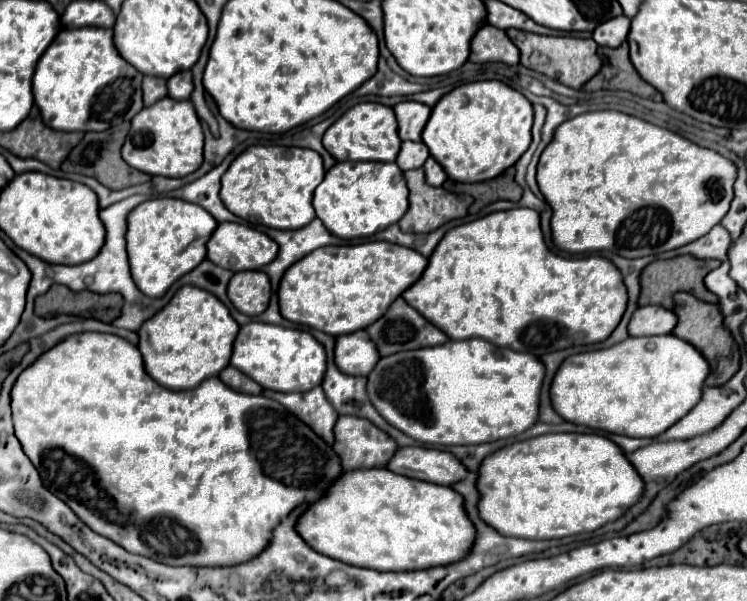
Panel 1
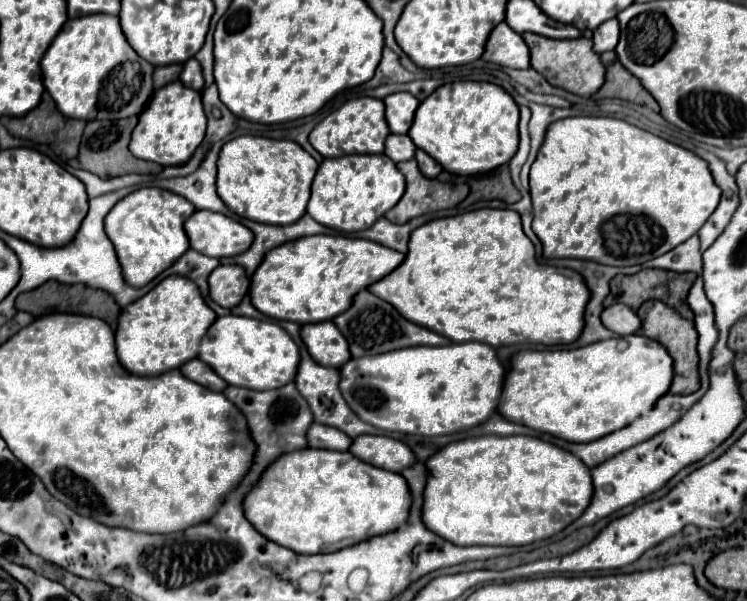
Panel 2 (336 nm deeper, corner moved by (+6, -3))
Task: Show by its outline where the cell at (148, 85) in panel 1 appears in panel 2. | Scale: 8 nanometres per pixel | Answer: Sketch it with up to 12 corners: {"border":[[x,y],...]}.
{"border":[[182,64],[154,70],[154,90],[176,82]]}

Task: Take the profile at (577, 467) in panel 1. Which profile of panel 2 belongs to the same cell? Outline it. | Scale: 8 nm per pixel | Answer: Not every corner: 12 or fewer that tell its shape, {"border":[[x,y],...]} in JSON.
{"border":[[478,436],[426,466],[422,520],[524,546],[578,520],[588,468],[534,436]]}

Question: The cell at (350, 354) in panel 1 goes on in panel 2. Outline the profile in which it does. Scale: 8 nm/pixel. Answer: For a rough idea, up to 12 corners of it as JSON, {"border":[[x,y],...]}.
{"border":[[332,322],[304,324],[312,358],[342,368],[348,342]]}

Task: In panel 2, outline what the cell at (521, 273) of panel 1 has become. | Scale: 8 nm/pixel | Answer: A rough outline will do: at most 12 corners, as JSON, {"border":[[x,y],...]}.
{"border":[[516,210],[412,232],[368,290],[452,342],[576,342],[588,304]]}

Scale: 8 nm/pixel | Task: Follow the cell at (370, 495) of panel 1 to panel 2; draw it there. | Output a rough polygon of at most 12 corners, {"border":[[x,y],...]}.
{"border":[[350,452],[276,460],[250,524],[298,554],[408,524],[408,482]]}

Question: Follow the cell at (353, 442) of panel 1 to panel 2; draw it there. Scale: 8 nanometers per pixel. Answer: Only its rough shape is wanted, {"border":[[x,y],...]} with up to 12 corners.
{"border":[[312,424],[308,446],[348,452],[352,438],[336,428]]}

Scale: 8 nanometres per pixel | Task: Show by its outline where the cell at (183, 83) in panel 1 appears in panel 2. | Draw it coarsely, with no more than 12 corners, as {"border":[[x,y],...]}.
{"border":[[198,60],[184,64],[180,82],[202,90],[204,78]]}

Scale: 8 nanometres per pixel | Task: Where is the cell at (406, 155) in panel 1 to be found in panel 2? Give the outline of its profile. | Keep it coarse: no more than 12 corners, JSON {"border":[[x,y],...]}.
{"border":[[390,134],[386,156],[392,162],[414,158],[416,146],[410,136]]}

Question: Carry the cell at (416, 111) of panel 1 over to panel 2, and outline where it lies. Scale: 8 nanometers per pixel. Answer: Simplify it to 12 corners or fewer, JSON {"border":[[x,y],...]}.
{"border":[[410,92],[384,98],[392,134],[410,130],[418,104]]}

